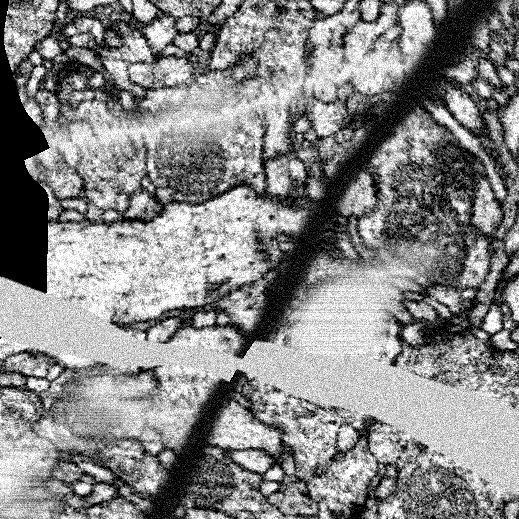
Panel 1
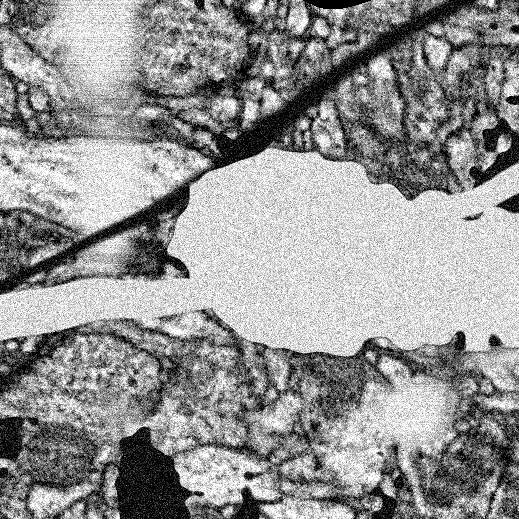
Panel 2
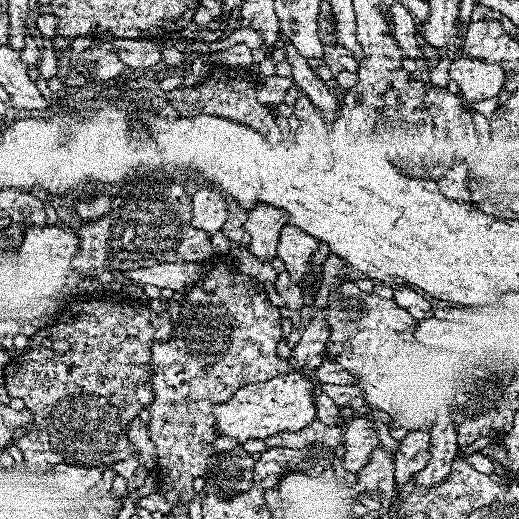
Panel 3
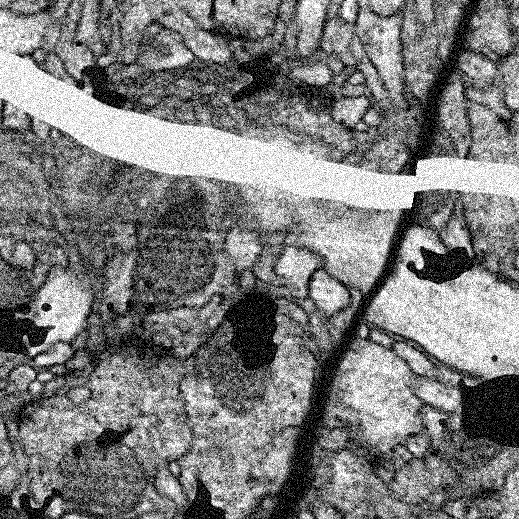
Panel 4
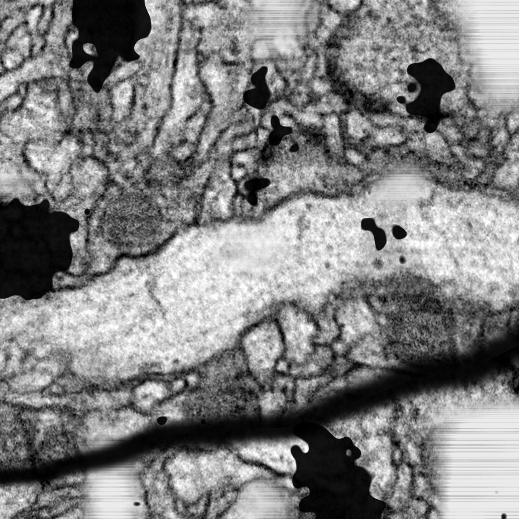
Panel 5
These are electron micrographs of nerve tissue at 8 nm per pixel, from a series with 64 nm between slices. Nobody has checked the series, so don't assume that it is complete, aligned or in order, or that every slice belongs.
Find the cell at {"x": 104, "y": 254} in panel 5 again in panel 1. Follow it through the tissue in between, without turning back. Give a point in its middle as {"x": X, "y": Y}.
{"x": 142, "y": 206}

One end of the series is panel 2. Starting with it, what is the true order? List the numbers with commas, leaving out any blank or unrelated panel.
2, 5, 3, 4, 1

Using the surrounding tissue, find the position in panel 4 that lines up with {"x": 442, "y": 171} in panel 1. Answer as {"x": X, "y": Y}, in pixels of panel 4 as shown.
{"x": 172, "y": 194}

